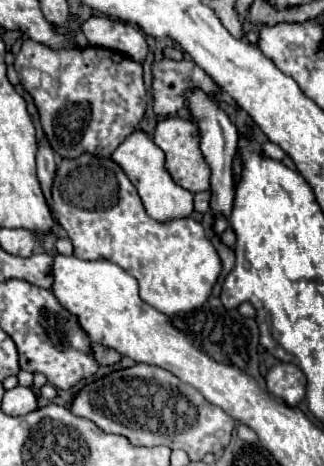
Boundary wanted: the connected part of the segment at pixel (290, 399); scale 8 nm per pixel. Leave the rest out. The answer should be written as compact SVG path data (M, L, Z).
M281 363L281 365L275 365L267 373L267 389L275 397L283 399L287 405L295 407L305 397L307 377L303 375L303 371L299 367Z

